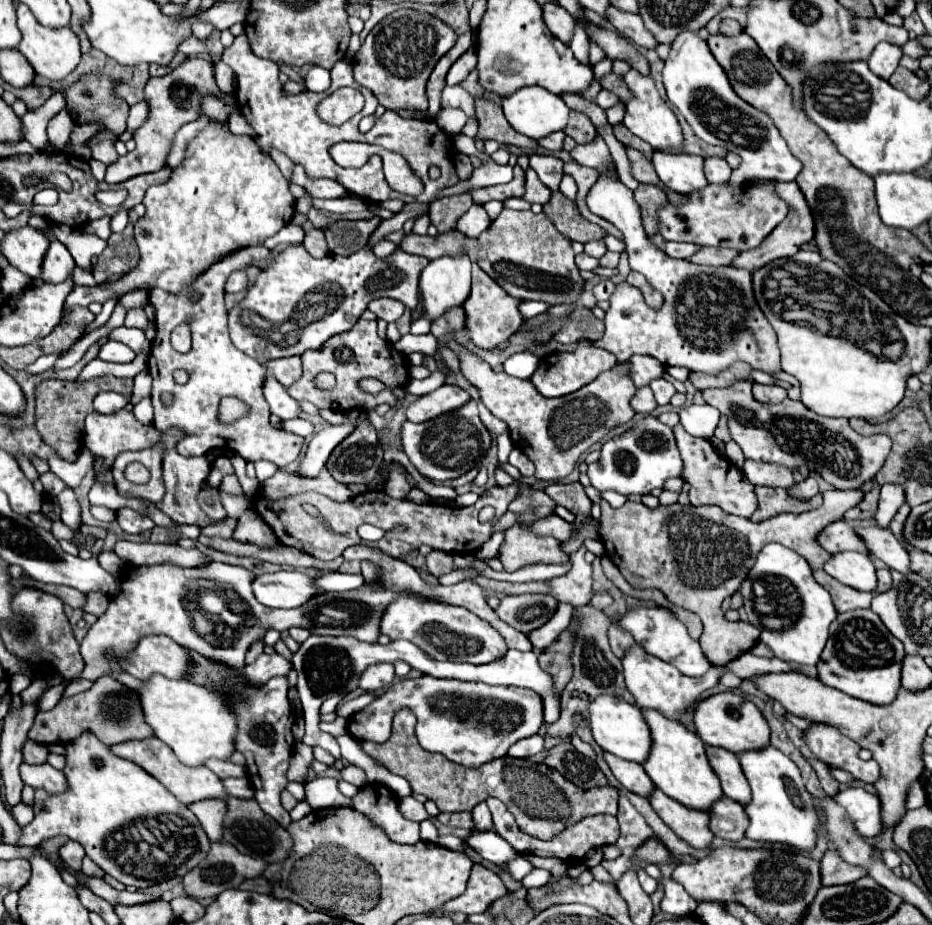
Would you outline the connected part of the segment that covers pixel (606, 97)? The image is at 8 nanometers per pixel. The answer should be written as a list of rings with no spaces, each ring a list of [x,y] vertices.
[[[600,90],[598,96],[596,96],[596,104],[602,106],[602,108],[610,108],[610,106],[614,106],[616,102],[620,102],[620,98],[618,98],[616,94],[610,94],[608,90]]]

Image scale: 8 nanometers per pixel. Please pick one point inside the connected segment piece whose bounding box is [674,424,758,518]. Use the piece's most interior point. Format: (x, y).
(713, 480)

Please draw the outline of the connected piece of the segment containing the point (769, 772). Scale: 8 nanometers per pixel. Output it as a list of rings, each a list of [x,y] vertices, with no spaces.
[[[774,746],[762,750],[748,750],[738,754],[740,766],[752,788],[752,798],[744,806],[750,824],[746,828],[746,838],[762,842],[782,842],[796,850],[812,850],[816,842],[816,830],[820,828],[820,818],[814,806],[814,798],[806,790],[796,764],[776,750]]]

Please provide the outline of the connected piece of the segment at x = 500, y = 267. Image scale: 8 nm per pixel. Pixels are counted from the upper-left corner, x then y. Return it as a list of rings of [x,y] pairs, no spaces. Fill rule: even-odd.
[[[504,208],[502,214],[490,224],[478,238],[466,238],[458,230],[450,230],[440,236],[416,236],[404,234],[400,248],[410,254],[420,254],[434,260],[444,254],[468,254],[490,278],[494,278],[510,296],[522,300],[542,300],[548,304],[574,304],[584,280],[574,264],[572,240],[562,236],[546,214],[534,214],[532,210],[516,212]]]

